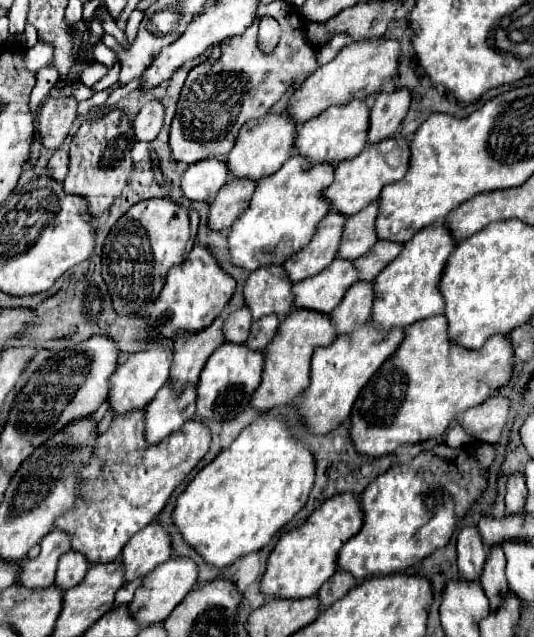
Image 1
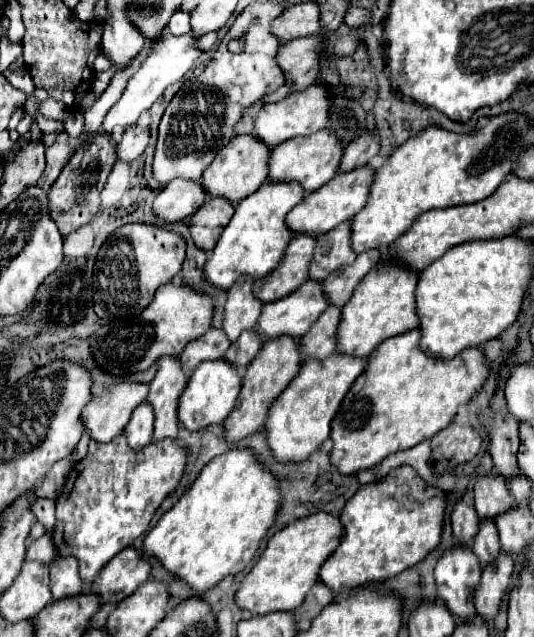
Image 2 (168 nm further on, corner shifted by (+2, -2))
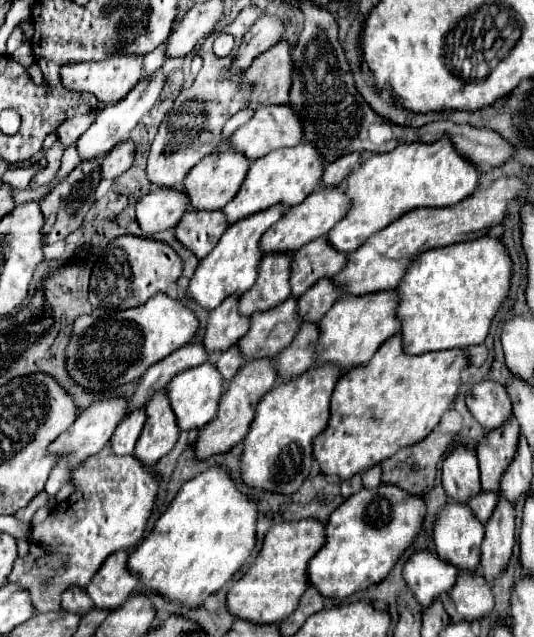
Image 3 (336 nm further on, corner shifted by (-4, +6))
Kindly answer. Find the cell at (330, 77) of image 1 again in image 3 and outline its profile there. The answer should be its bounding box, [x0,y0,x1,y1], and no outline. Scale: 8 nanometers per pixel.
[230,105,302,161]

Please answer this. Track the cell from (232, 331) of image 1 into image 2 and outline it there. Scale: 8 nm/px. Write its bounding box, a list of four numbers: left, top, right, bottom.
[182,329,230,375]

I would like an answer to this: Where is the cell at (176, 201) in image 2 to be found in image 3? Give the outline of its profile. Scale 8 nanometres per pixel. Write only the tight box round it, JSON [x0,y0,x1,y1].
[136,189,186,235]

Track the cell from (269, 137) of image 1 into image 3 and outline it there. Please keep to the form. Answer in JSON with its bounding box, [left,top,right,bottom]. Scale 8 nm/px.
[182,151,250,211]

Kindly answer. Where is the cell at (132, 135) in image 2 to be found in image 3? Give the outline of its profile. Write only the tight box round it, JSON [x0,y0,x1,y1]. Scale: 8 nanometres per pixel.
[100,141,134,179]

